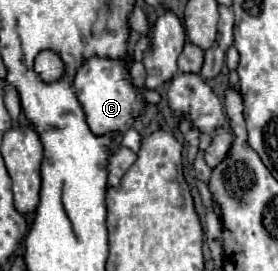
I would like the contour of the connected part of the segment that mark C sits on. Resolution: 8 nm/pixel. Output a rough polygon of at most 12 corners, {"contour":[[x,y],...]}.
{"contour":[[86,60],[74,86],[94,134],[144,110],[128,60]]}

